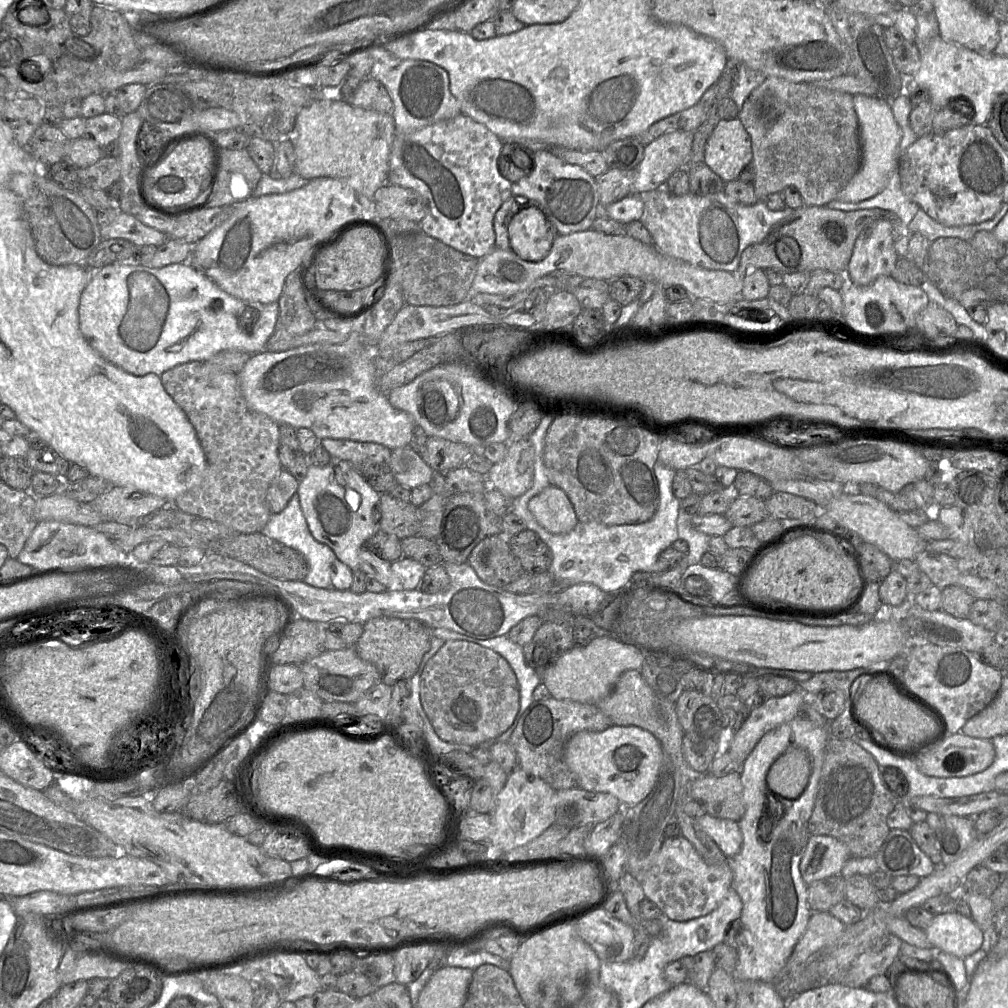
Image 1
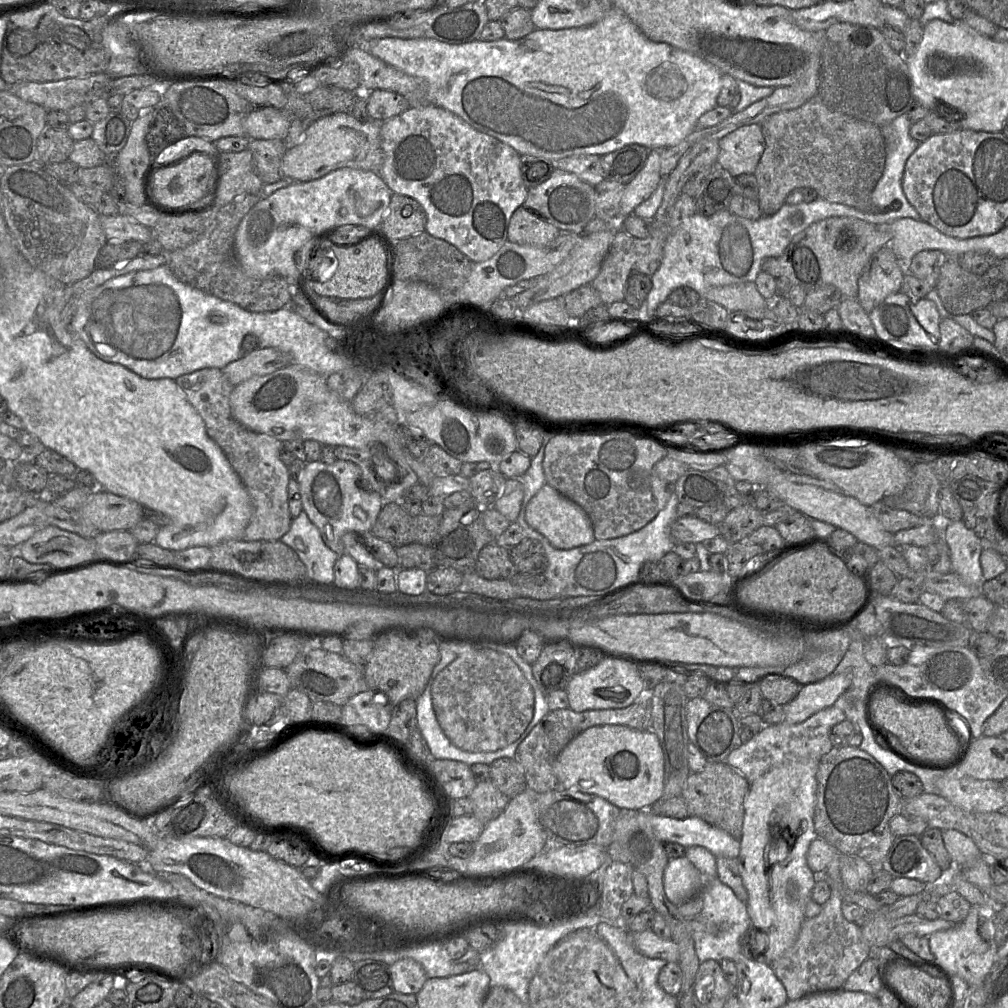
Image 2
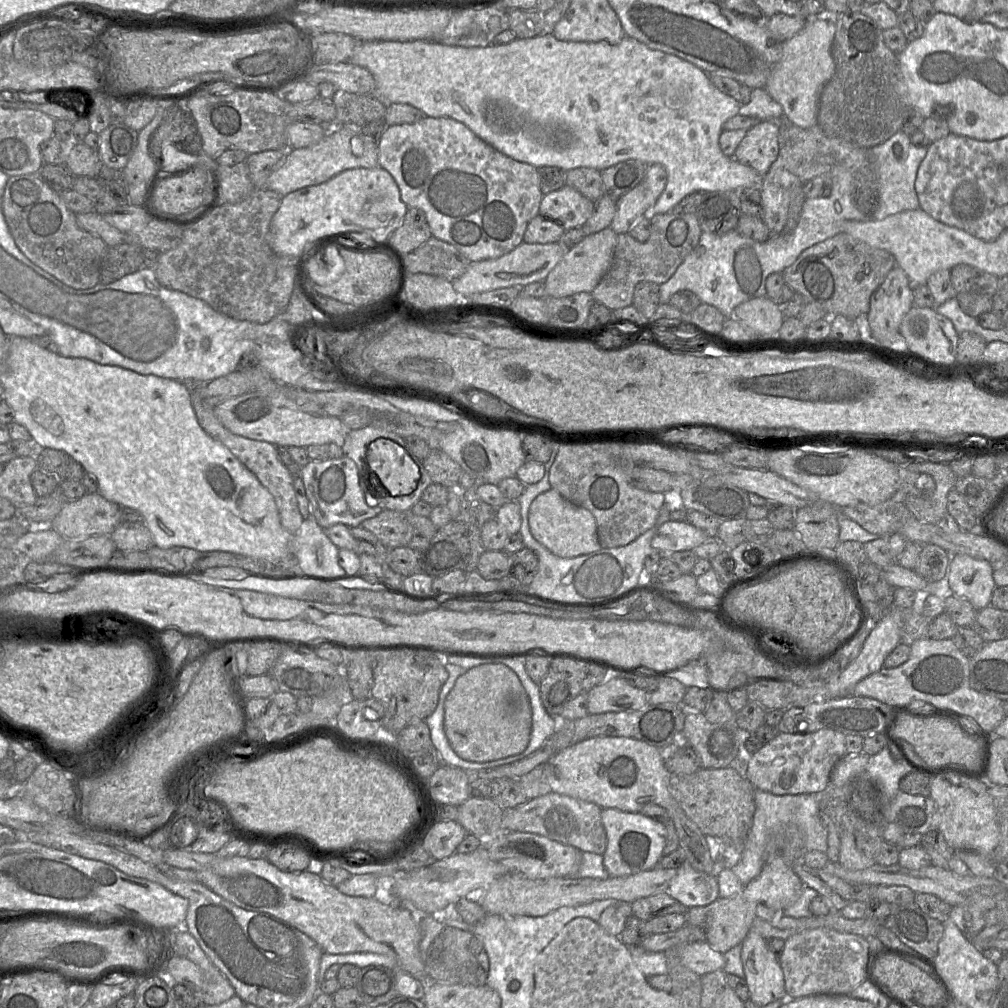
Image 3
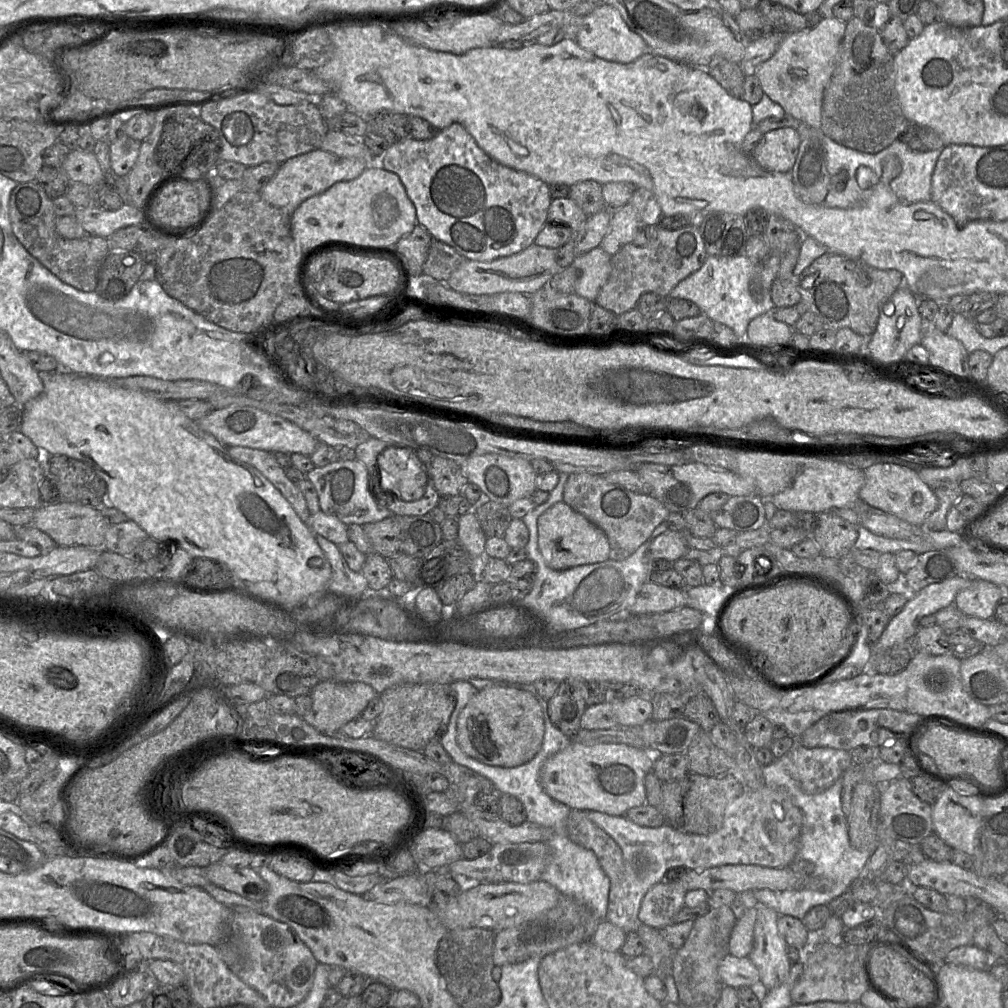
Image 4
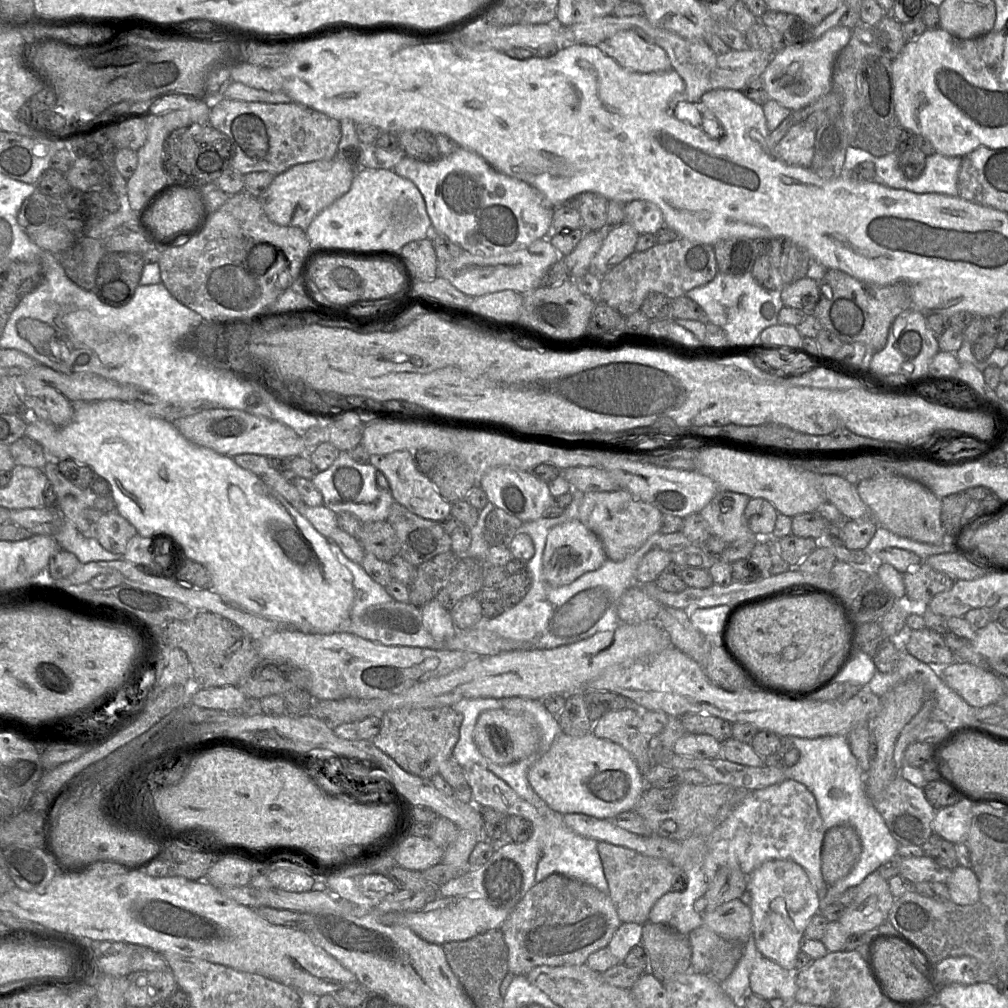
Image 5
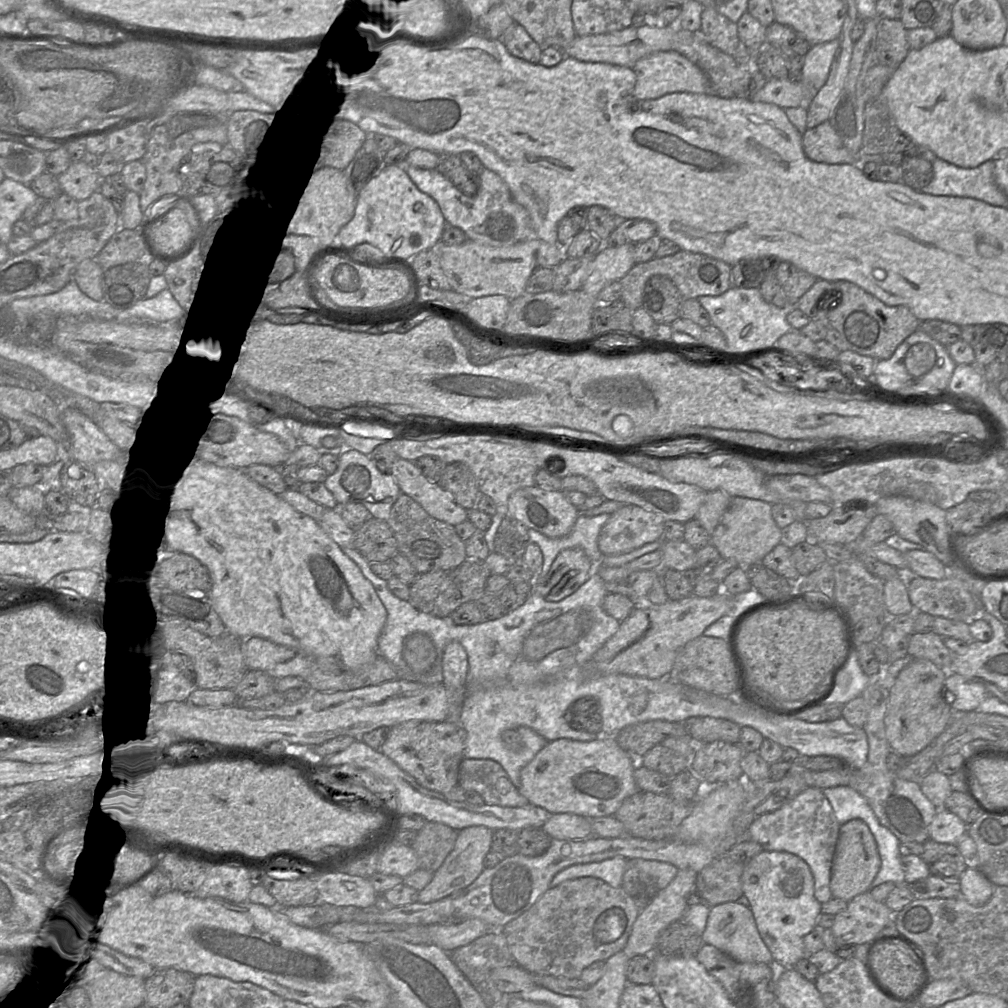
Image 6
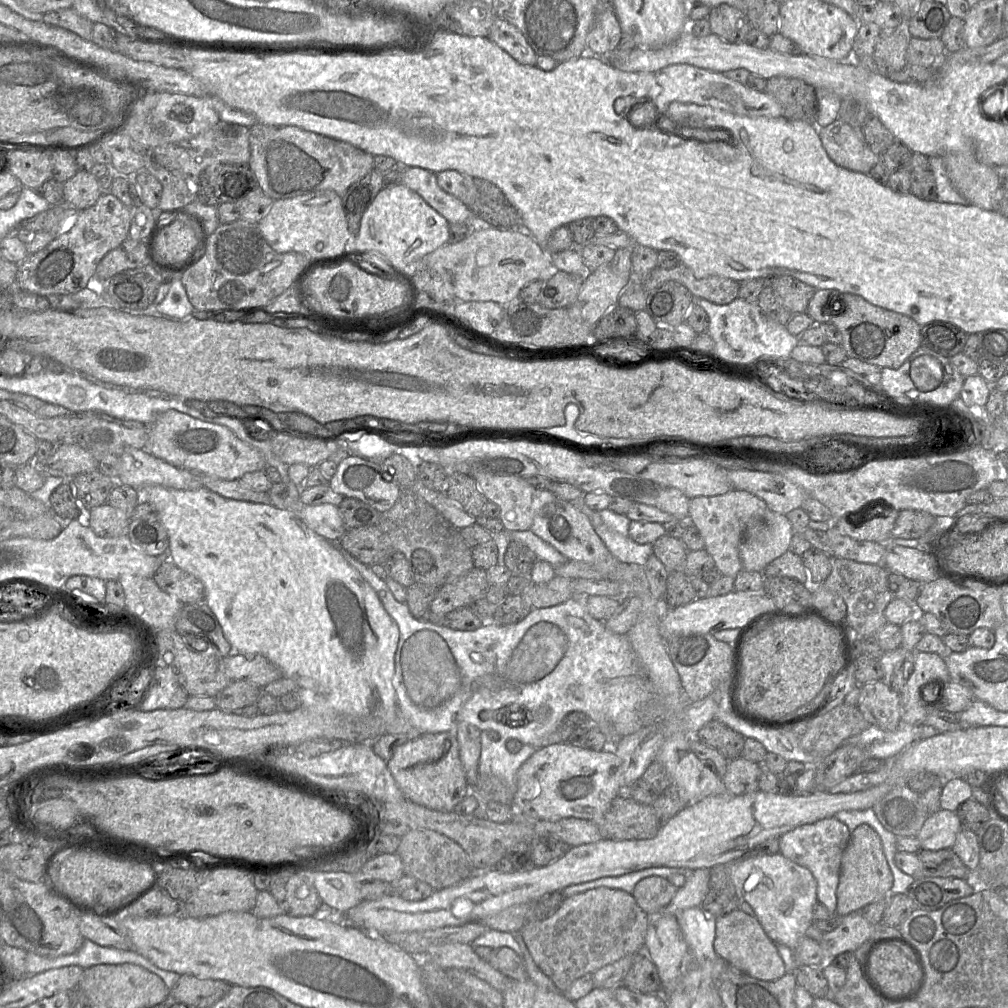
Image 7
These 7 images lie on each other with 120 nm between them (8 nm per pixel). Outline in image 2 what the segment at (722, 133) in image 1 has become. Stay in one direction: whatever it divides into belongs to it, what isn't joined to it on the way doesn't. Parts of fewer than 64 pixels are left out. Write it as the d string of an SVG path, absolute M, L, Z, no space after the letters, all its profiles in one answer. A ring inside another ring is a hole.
M743 125L719 140L717 166L734 177L754 174L764 149L761 125Z

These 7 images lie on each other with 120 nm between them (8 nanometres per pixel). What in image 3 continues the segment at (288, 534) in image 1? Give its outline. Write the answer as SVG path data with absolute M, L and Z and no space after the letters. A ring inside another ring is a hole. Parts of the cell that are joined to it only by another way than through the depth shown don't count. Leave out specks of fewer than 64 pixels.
M312 516L303 521L290 541L290 551L297 559L300 576L323 581L346 577L339 564L339 550Z

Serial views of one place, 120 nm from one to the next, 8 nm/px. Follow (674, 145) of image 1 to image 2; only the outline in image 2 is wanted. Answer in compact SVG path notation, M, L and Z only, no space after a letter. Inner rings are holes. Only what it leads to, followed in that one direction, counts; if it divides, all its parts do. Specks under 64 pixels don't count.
M651 149L644 167L624 187L620 202L620 219L633 215L634 209L651 196L662 182L660 173L660 155L662 149Z

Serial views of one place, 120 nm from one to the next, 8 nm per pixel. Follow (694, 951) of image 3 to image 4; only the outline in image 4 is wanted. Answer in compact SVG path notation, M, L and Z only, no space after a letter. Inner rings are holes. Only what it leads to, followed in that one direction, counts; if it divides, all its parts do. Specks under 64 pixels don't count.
M726 955L719 964L718 974L724 985L733 988L760 984L759 972L748 956Z

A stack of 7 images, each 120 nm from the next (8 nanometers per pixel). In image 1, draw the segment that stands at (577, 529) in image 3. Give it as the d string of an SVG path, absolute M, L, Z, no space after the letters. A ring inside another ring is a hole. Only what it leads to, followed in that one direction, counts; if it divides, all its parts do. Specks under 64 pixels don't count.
M555 485L532 497L528 508L538 523L553 534L566 534L579 523L568 496Z

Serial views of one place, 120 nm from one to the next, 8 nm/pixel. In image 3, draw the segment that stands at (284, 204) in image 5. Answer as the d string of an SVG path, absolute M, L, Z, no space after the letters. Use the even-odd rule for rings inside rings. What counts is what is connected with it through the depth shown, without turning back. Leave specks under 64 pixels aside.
M353 123L338 124L328 129L323 139L314 145L286 148L287 156L268 178L266 188L285 196L301 188L326 182L345 170L379 166L378 142L366 135L361 126Z

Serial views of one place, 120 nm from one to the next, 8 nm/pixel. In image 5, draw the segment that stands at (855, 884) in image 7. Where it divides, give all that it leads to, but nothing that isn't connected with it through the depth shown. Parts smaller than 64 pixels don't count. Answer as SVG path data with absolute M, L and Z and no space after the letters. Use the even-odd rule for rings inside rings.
M841 823L827 830L821 852L821 870L830 886L846 877L858 863L862 844L856 829Z

